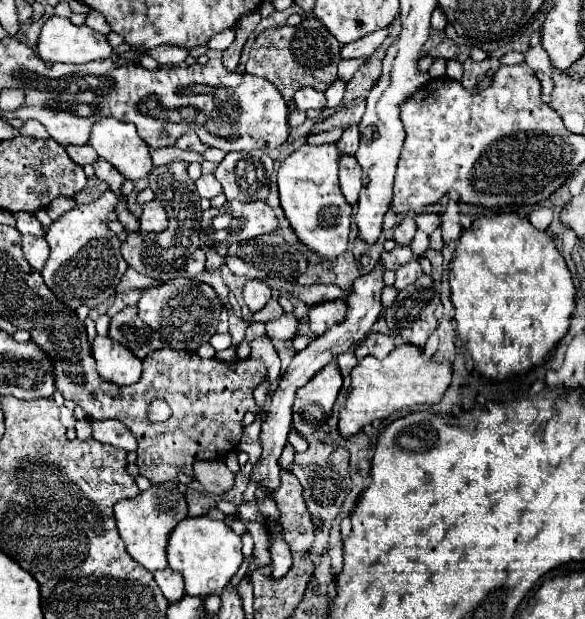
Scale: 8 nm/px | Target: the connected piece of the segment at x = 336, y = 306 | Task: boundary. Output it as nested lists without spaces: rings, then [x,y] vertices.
[[[333,300],[333,302],[321,302],[309,308],[309,326],[315,336],[321,336],[325,330],[329,330],[333,324],[339,324],[345,320],[345,302]]]

